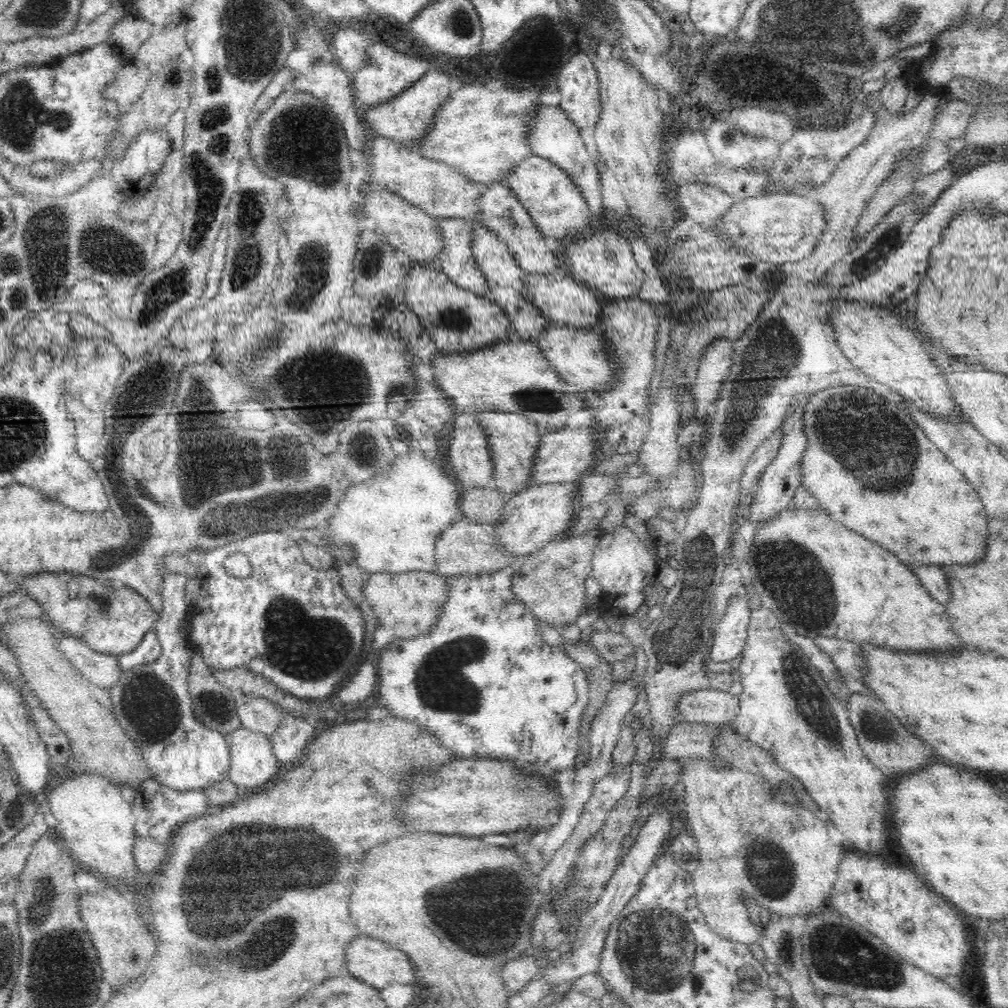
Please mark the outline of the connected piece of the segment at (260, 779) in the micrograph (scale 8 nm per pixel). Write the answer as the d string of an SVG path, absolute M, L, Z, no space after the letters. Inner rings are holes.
M242 726L226 735L226 740L231 764L229 781L238 791L245 793L266 787L283 769L268 735Z

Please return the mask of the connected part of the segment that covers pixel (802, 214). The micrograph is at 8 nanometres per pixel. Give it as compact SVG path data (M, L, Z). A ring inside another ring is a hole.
M772 192L768 195L737 200L724 218L720 227L713 227L717 234L732 241L741 252L756 256L768 264L798 262L812 254L818 240L822 239L827 226L822 203L815 196L798 196L790 192Z

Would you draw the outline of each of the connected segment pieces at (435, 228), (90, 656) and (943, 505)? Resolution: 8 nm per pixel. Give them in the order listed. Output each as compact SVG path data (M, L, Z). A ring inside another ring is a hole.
M394 191L374 192L366 198L364 214L372 216L378 224L377 232L387 237L389 244L398 251L404 259L413 260L425 265L435 266L443 252L443 235L435 217L426 211L410 206L406 200Z
M59 635L62 654L95 685L111 690L122 672L118 659L110 654L92 650L85 642L72 635Z
M835 378L828 388L808 395L803 415L808 446L802 456L800 486L808 488L832 520L892 550L910 564L972 564L984 558L989 517L980 495L912 422L908 410L892 404L890 412L890 404L876 391L844 385Z

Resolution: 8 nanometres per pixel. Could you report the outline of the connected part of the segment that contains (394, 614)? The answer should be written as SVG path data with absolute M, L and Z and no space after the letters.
M380 572L380 574L369 573L362 587L364 596L374 612L378 614L378 620L386 628L392 628L400 639L407 640L420 634L436 631L436 622L442 606L446 602L450 585L445 576L437 572L401 572L392 574Z

